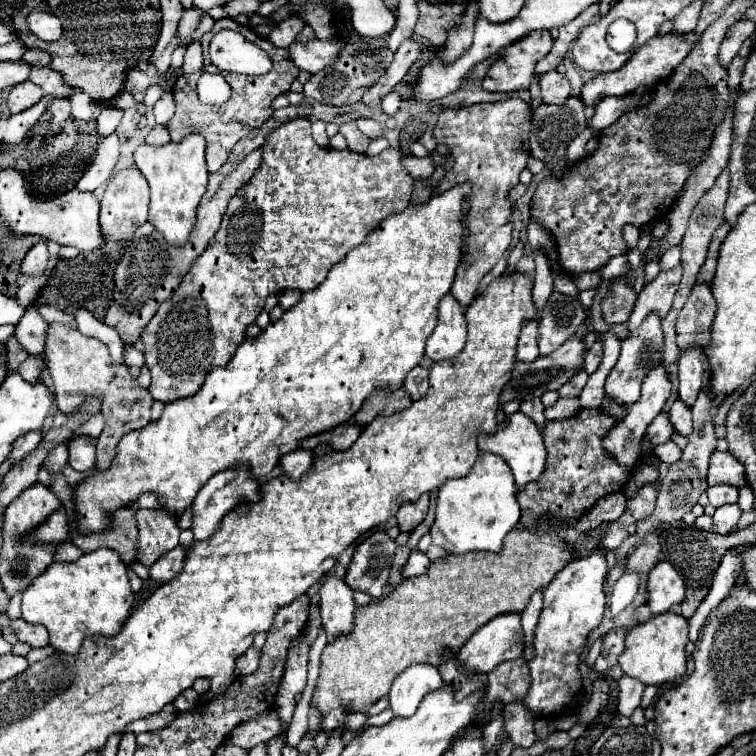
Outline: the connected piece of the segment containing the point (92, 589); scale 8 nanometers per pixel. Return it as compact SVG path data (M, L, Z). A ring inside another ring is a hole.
M101 547L99 551L93 553L85 553L81 555L77 561L73 563L51 563L51 567L47 567L39 579L35 577L35 581L23 591L23 605L21 605L21 615L25 621L29 623L41 623L47 627L49 631L49 643L67 655L77 655L77 651L81 649L81 643L91 637L91 635L117 635L123 629L125 619L131 613L135 595L131 591L129 579L127 579L127 567L121 561L119 555L115 555L115 551Z

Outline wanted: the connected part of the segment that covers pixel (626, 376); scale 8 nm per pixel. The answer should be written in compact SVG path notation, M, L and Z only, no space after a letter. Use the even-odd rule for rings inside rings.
M647 315L647 319L641 323L639 331L633 331L627 339L621 341L621 355L617 365L611 369L607 383L605 383L605 395L613 401L617 401L621 407L627 407L635 403L641 395L641 383L645 379L645 373L649 373L653 367L657 367L663 359L663 331L661 331L661 319L657 315Z

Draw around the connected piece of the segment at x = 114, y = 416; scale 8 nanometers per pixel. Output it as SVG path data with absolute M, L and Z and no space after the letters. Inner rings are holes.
M49 323L45 331L45 351L43 359L53 377L53 387L57 395L57 407L63 413L75 411L87 395L101 395L103 407L101 413L107 419L105 427L105 443L97 443L97 469L107 469L111 459L115 457L115 447L119 439L135 429L145 427L151 421L151 405L153 397L149 389L141 387L135 379L131 379L127 367L113 365L107 345L81 335L77 329L65 323Z

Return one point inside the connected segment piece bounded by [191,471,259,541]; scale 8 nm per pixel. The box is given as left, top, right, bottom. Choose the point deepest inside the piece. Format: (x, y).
(224, 490)

